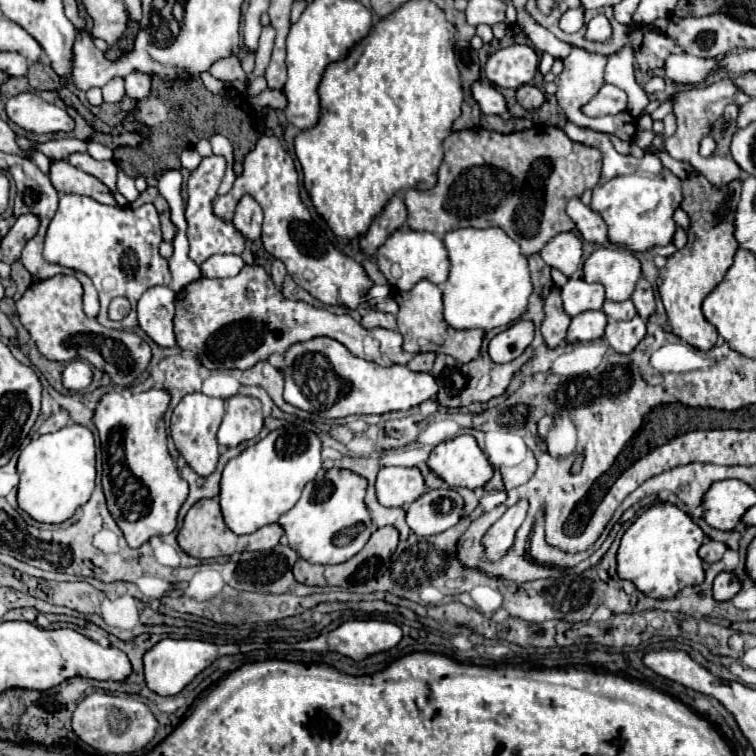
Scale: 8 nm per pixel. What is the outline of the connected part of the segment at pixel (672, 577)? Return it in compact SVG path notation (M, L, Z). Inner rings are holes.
M655 504L649 510L645 510L625 530L621 544L619 544L619 550L617 550L617 576L621 580L633 582L635 588L649 598L655 598L655 600L673 598L681 588L695 586L695 584L703 582L703 578L705 578L703 560L697 556L697 550L703 544L703 540L705 540L705 534L701 532L701 528L697 524L693 524L693 520L685 512L681 512L673 504Z

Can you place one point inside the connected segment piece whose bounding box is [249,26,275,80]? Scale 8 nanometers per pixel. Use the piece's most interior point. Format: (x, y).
(263, 54)

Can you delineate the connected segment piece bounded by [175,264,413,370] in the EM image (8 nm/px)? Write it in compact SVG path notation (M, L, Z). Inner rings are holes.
M245 264L233 278L199 278L175 300L175 338L183 352L193 352L209 370L247 370L259 360L285 352L285 348L317 336L341 342L359 358L383 366L407 364L413 354L401 348L401 334L395 330L367 330L351 316L337 316L323 308L313 308L301 300L289 300L273 284L271 276L259 264Z

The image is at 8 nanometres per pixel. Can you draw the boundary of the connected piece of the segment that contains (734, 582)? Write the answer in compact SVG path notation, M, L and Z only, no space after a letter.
M721 572L713 582L713 596L719 602L731 600L739 592L739 588L741 588L741 584L731 572Z

